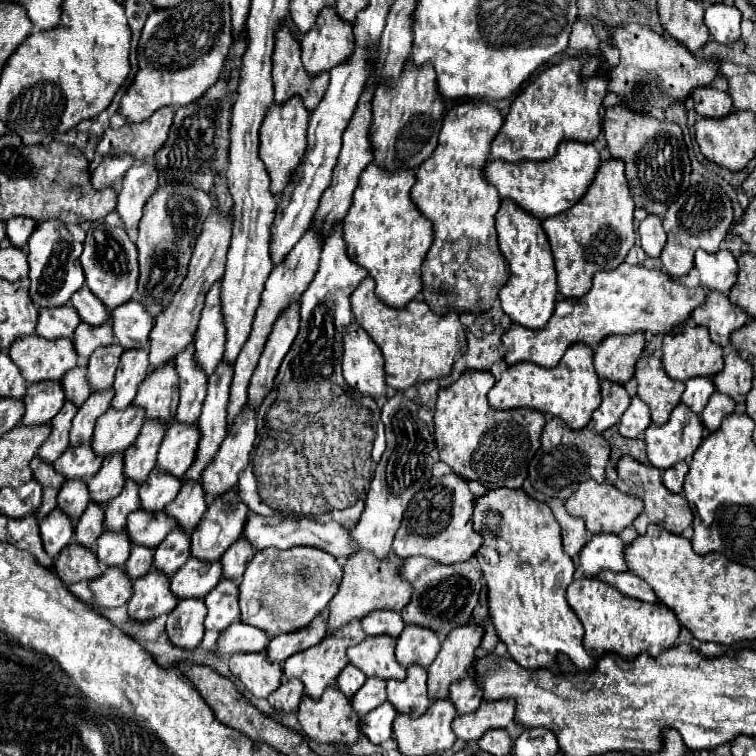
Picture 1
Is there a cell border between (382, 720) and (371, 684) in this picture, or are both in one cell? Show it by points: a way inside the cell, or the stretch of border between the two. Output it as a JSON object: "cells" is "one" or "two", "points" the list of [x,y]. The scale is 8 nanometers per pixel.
{"cells":"two","points":[[361,716],[367,715],[387,700]]}

